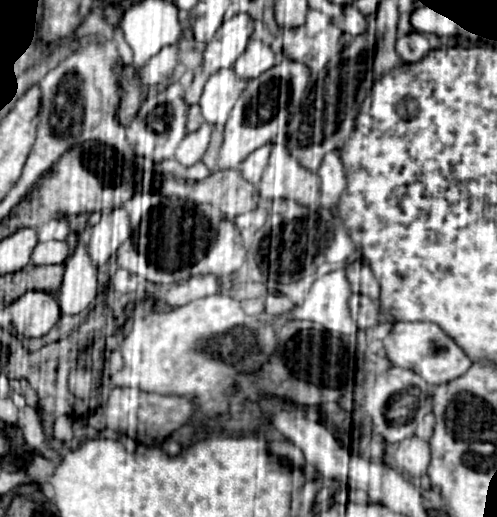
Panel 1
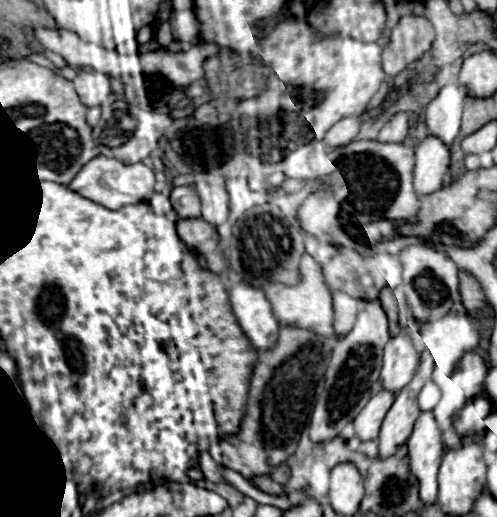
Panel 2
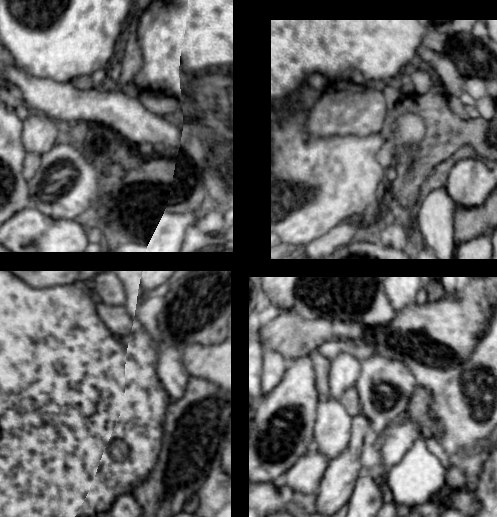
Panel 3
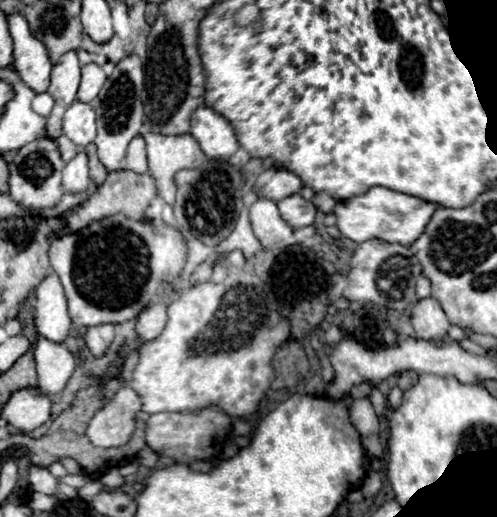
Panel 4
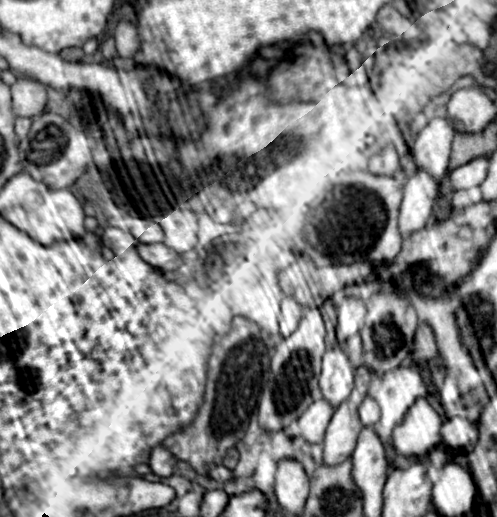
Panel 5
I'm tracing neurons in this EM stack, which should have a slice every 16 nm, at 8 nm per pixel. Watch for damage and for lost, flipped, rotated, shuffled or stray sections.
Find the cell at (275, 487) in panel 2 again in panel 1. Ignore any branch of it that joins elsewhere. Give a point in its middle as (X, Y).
(351, 21)

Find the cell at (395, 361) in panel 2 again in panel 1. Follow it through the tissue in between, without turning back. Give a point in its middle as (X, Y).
(219, 94)

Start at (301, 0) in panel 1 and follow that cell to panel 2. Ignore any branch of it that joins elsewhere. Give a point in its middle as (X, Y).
(348, 490)

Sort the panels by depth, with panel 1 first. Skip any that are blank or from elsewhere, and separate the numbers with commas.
1, 3, 5, 4, 2

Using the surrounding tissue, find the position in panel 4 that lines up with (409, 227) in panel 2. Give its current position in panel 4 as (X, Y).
(55, 229)

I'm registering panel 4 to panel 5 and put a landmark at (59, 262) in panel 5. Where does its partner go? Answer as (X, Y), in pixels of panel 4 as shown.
(360, 173)

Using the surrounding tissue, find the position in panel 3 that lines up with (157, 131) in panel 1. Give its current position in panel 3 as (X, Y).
(384, 385)

